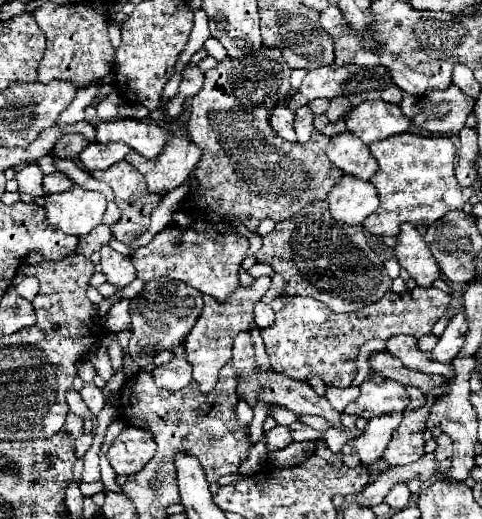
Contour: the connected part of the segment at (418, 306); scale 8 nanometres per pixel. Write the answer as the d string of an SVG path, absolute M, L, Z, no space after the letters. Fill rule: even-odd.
M413 288L405 294L387 292L377 304L361 312L335 314L319 306L315 298L289 298L289 304L275 314L275 324L261 332L273 369L295 380L307 382L311 372L317 372L325 386L347 388L357 376L357 352L365 340L389 340L397 334L411 334L421 338L431 334L431 328L445 316L451 304L451 294L437 288ZM287 356L287 358L285 358Z

